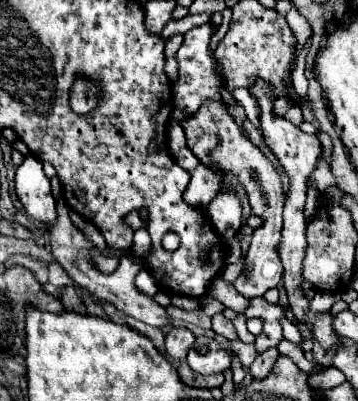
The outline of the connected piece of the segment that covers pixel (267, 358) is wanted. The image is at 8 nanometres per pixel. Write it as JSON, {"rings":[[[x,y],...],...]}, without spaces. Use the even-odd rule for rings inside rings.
{"rings":[[[269,348],[269,350],[265,350],[263,354],[259,354],[259,356],[255,358],[255,362],[251,364],[251,368],[249,368],[251,376],[253,376],[253,378],[265,378],[265,376],[271,372],[271,368],[273,368],[273,364],[279,356],[280,354],[277,348]]]}

